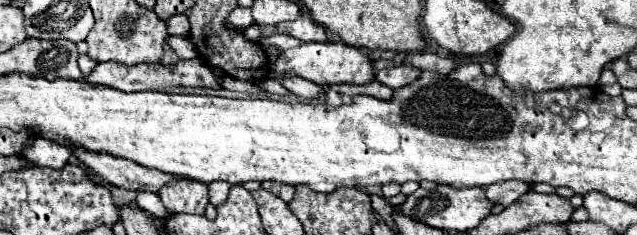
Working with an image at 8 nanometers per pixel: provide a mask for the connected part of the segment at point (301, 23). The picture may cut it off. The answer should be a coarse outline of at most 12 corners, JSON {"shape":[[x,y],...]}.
{"shape":[[309,17],[277,25],[301,41],[327,41],[327,31]]}

